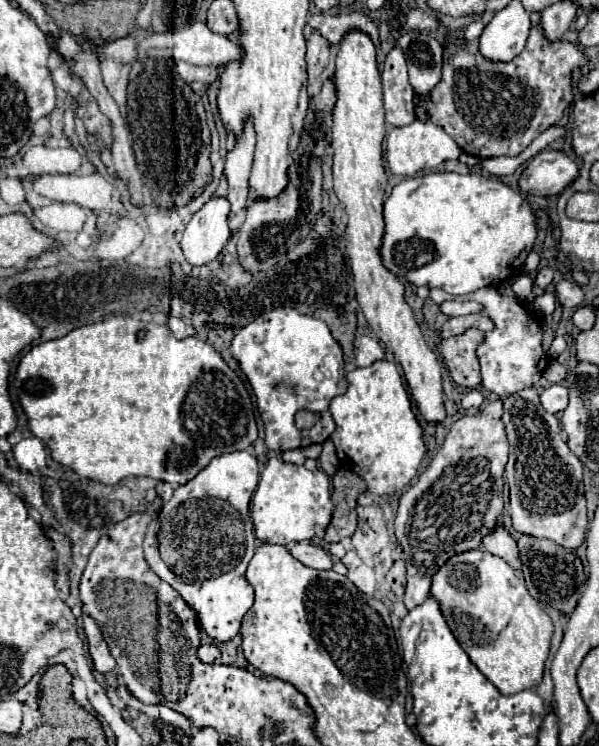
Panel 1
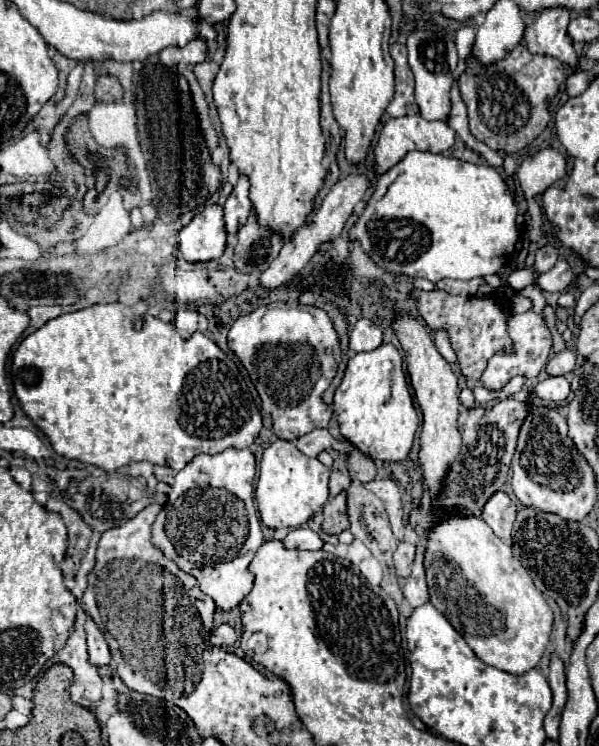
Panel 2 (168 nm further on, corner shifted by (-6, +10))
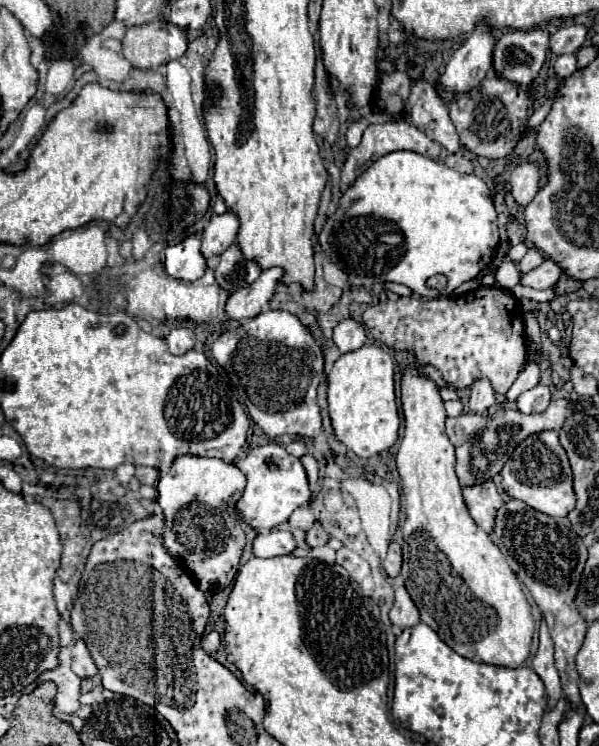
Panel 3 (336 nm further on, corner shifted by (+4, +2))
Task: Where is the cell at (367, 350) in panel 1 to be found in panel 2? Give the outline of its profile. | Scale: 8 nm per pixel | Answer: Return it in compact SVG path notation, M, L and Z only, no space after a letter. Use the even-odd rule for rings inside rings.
M359 319L349 331L349 349L355 353L373 351L381 343L383 343L383 333L371 319Z

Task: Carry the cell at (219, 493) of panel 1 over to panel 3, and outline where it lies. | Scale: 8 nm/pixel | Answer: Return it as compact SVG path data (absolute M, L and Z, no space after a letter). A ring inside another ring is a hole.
M181 455L157 483L159 505L165 513L163 545L167 553L189 569L203 593L221 593L237 575L245 549L245 533L237 517L237 501L245 489L245 475L235 463Z

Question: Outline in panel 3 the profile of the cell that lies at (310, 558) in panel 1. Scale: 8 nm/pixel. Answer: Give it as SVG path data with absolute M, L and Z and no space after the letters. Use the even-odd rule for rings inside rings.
M271 531L267 535L257 535L253 541L253 555L255 557L279 557L289 555L297 547L293 535L289 531Z

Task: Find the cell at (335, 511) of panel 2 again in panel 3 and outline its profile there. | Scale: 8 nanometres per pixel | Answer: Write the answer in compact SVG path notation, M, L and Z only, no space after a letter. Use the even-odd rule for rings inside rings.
M317 521L309 531L307 531L307 545L309 547L319 547L325 545L329 541L329 535L325 533L325 529L321 529L321 523Z

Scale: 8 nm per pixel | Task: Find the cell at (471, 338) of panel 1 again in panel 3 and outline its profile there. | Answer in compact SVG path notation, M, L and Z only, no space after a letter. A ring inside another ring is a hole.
M479 287L459 297L437 297L437 299L399 297L397 301L387 301L385 311L383 311L383 303L369 307L363 313L363 323L369 329L369 333L387 347L413 349L419 365L425 363L435 365L443 373L445 381L457 389L465 389L475 379L487 377L491 379L495 393L505 395L527 359L527 339L525 339L521 307L517 299L509 295L509 291L497 287Z

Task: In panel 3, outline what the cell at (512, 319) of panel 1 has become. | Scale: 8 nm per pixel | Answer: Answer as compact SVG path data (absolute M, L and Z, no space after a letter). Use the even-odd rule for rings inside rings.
M477 379L471 385L471 395L469 395L469 409L473 413L487 411L495 403L495 391L489 379Z

